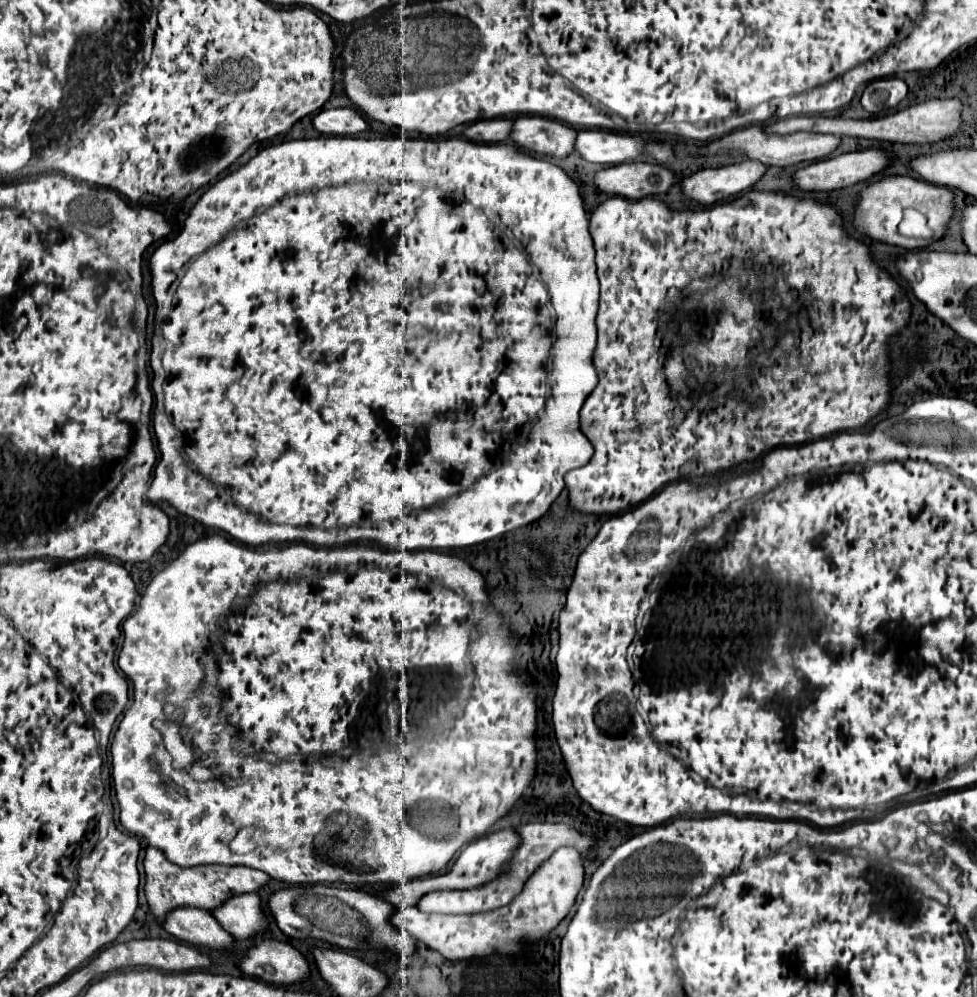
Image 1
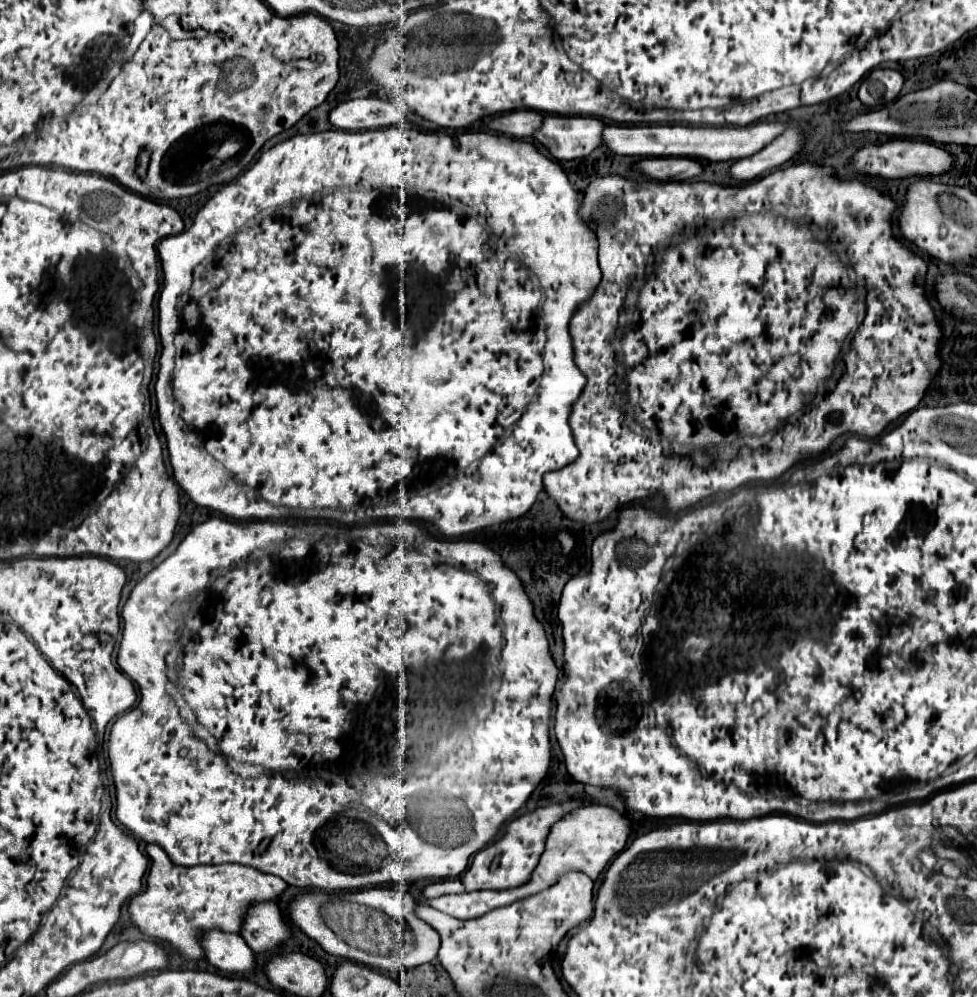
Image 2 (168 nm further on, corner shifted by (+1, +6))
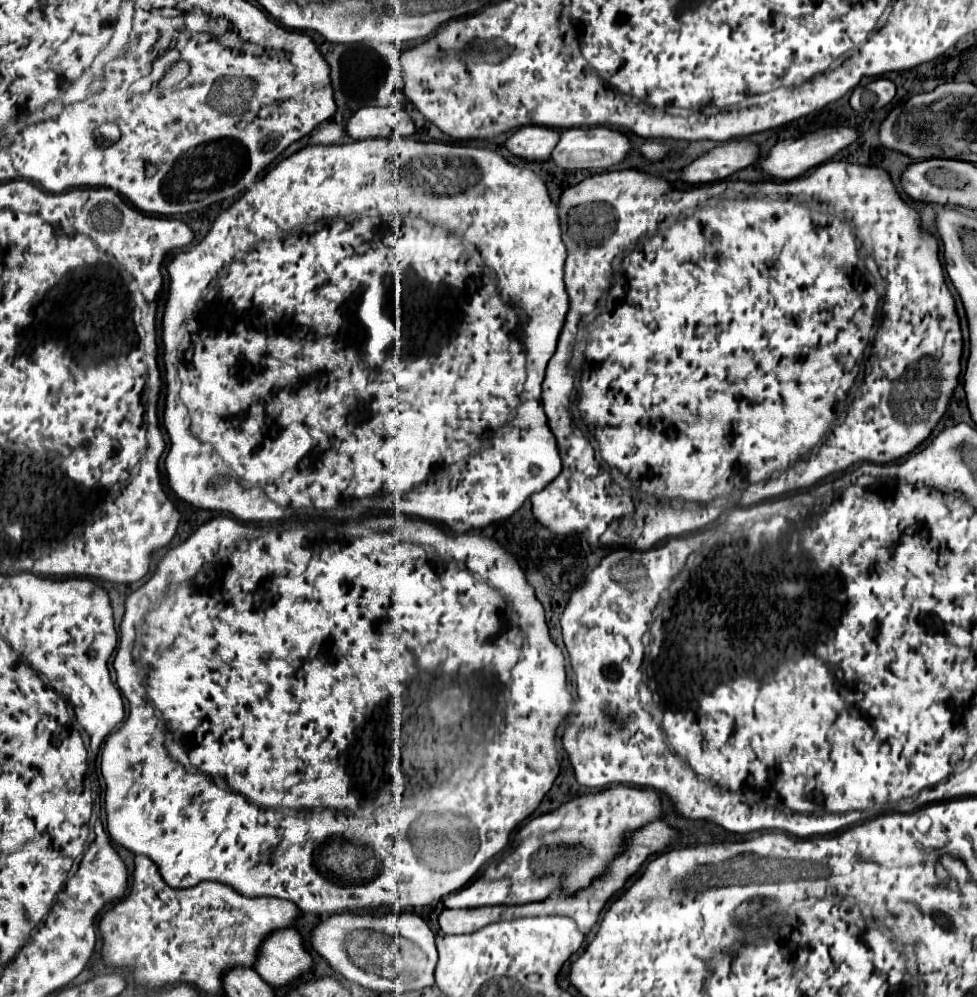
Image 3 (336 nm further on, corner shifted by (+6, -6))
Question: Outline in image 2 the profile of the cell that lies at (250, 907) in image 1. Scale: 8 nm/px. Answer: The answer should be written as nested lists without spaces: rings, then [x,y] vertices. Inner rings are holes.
[[[256,903],[248,909],[242,937],[254,953],[266,953],[290,939],[290,925],[276,903]]]

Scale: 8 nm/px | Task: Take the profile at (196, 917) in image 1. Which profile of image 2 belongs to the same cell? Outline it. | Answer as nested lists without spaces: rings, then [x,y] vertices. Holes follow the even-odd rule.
[[[208,931],[202,937],[206,959],[220,971],[246,973],[254,969],[254,953],[240,935],[224,931]]]

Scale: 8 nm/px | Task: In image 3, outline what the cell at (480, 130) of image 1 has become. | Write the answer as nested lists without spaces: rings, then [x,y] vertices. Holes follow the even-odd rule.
[[[527,125],[517,129],[507,141],[505,147],[509,153],[529,159],[529,161],[547,161],[553,147],[559,141],[559,133],[549,127]]]

